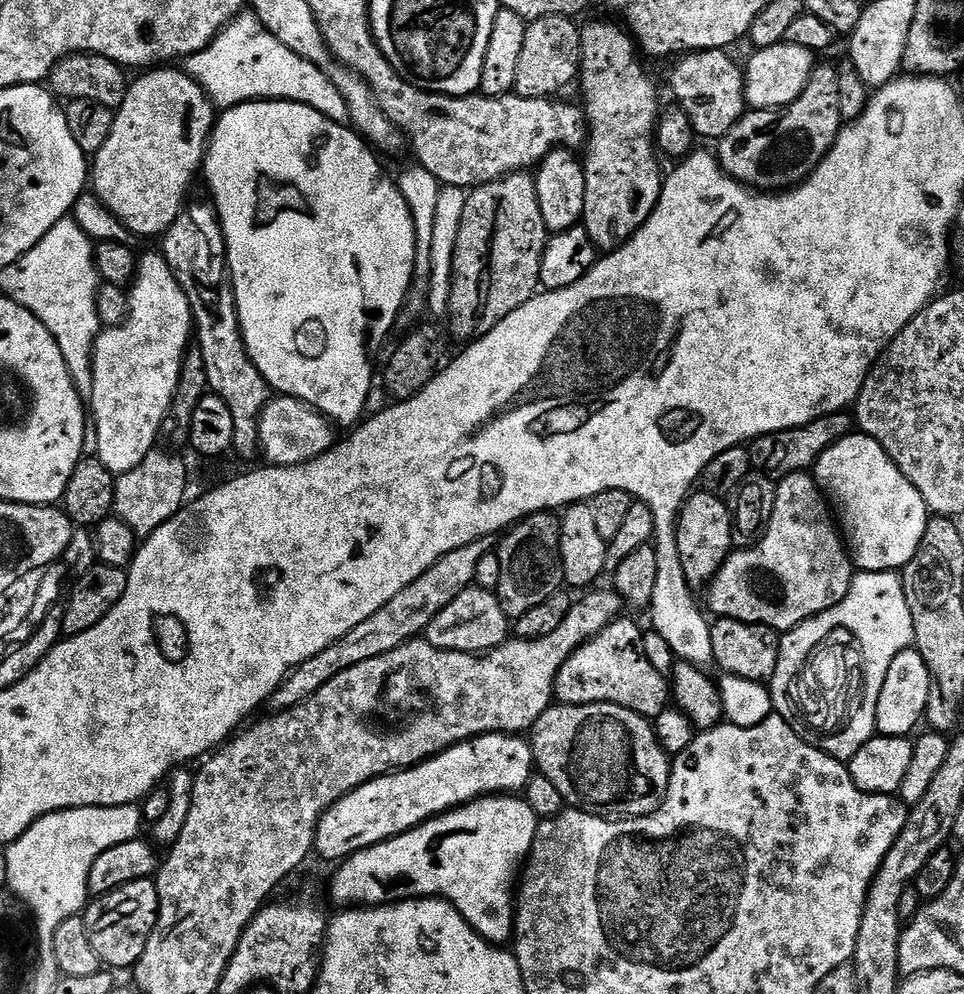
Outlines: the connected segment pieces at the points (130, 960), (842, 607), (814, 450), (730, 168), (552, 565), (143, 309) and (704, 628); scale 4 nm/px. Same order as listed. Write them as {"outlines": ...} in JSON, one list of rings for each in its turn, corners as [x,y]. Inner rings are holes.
{"outlines":[[[[151,879],[135,880],[110,894],[95,897],[82,915],[86,922],[86,934],[90,934],[90,946],[94,946],[94,954],[98,954],[101,965],[112,970],[135,966],[146,950],[146,942],[150,942],[159,913],[158,890]]],[[[857,571],[855,575],[853,575],[852,577],[852,585],[850,586],[850,590],[846,594],[846,598],[842,598],[842,602],[838,602],[830,610],[826,610],[822,614],[818,614],[814,618],[810,618],[806,622],[802,622],[796,628],[792,628],[789,632],[783,633],[783,635],[780,636],[780,657],[778,658],[778,666],[774,670],[774,674],[772,675],[772,679],[770,681],[770,691],[772,694],[772,706],[773,706],[775,715],[781,716],[782,719],[784,719],[785,722],[787,722],[787,724],[794,730],[794,734],[798,734],[798,738],[802,738],[810,746],[814,746],[818,750],[822,750],[823,752],[827,754],[827,756],[833,756],[834,759],[839,760],[841,762],[847,762],[851,760],[854,754],[858,754],[858,750],[860,749],[860,747],[863,746],[864,743],[866,743],[866,741],[872,739],[873,736],[877,735],[876,711],[878,710],[878,694],[882,694],[882,686],[886,682],[886,678],[882,678],[882,674],[878,674],[878,672],[880,672],[880,670],[882,670],[884,666],[890,666],[890,658],[898,658],[898,654],[902,654],[903,652],[907,650],[907,648],[913,647],[913,644],[914,644],[914,641],[912,639],[913,634],[914,634],[914,626],[912,625],[912,615],[910,614],[910,606],[906,606],[906,594],[904,593],[903,579],[901,579],[901,577],[897,575],[896,572]],[[848,628],[854,628],[854,632],[856,632],[856,634],[854,634],[854,636],[848,636]],[[866,656],[868,656],[868,660],[870,660],[870,662],[874,662],[874,664],[870,664],[870,666],[868,666],[868,670],[870,670],[870,678],[866,678],[866,670],[864,670],[864,658],[866,658]],[[866,680],[868,680],[868,698],[866,698],[866,702],[864,702],[864,708],[862,708],[862,712],[860,712],[860,714],[856,716],[856,720],[854,720],[854,718],[852,718],[852,716],[854,716],[854,712],[852,712],[852,710],[856,708],[856,706],[854,706],[854,698],[856,698],[856,696],[860,696],[860,692],[864,692],[864,688],[866,688]],[[850,720],[854,720],[854,722],[852,722],[852,728],[850,728],[850,732],[848,732],[848,734],[844,734],[844,730],[846,730],[846,726],[848,726],[848,722],[850,722]]],[[[845,410],[818,418],[806,426],[760,436],[747,445],[752,472],[777,482],[790,474],[808,472],[815,469],[818,458],[822,458],[822,454],[826,454],[826,450],[830,450],[830,446],[834,446],[842,438],[853,435],[853,432],[853,413]]],[[[817,63],[810,74],[810,82],[794,102],[775,110],[748,110],[729,132],[718,141],[718,159],[727,176],[733,176],[739,184],[756,190],[788,190],[799,186],[812,175],[823,162],[826,154],[840,136],[842,121],[838,102],[838,68],[834,63]]],[[[552,510],[525,516],[519,524],[507,529],[504,538],[498,544],[502,582],[498,582],[495,594],[500,600],[502,610],[509,618],[515,618],[546,602],[550,594],[561,591],[564,571],[560,549],[560,516]]],[[[141,255],[136,269],[136,278],[128,292],[128,316],[116,328],[104,328],[96,338],[96,347],[91,355],[94,390],[90,401],[90,416],[96,419],[95,455],[105,464],[106,470],[119,474],[134,470],[146,454],[157,447],[161,439],[160,428],[169,416],[176,400],[176,391],[184,366],[184,357],[194,340],[192,307],[177,282],[170,265],[163,255]]],[[[656,528],[654,547],[658,558],[658,582],[654,582],[654,598],[650,605],[651,627],[666,640],[677,661],[695,666],[711,665],[712,624],[705,609],[696,605],[693,589],[686,582],[686,570],[682,570],[682,558],[678,558],[676,534],[664,534],[664,528]]]]}

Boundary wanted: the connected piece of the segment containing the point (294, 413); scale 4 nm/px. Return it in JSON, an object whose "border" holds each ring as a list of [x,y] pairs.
{"border":[[[292,396],[273,397],[264,408],[259,422],[261,455],[273,467],[302,465],[329,451],[336,442],[335,427],[319,411]]]}

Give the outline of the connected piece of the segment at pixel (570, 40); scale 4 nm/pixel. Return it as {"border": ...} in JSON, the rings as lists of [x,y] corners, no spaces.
{"border":[[[566,16],[542,17],[529,23],[526,43],[518,61],[518,82],[515,95],[523,100],[547,100],[556,98],[568,83],[579,77],[580,70],[580,28],[575,19]]]}

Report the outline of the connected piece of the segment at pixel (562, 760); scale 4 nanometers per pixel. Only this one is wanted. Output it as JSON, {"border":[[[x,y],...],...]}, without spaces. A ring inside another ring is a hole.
{"border":[[[553,703],[530,729],[532,759],[539,775],[550,778],[565,805],[594,810],[605,818],[649,816],[660,809],[672,774],[670,757],[662,750],[653,721],[613,704]]]}

